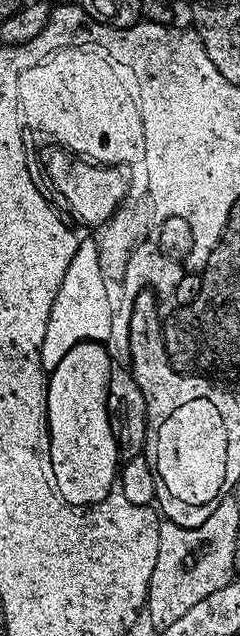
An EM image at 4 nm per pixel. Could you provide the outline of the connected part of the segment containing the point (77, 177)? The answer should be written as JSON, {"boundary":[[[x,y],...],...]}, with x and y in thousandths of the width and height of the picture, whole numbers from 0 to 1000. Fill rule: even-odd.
{"boundary":[[[213,231],[175,252],[221,292],[342,347],[388,355],[438,351],[521,316],[513,311],[525,305],[525,283],[496,272],[504,269],[467,261],[358,253],[258,231]]]}

